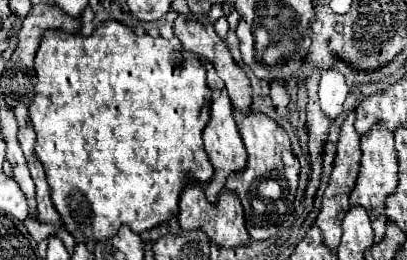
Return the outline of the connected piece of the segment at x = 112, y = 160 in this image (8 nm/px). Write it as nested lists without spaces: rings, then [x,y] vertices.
[[[109,19],[101,27],[95,27],[95,31],[91,35],[67,33],[63,29],[49,29],[49,33],[45,33],[45,37],[41,37],[41,45],[37,49],[35,75],[37,75],[35,99],[29,107],[29,117],[31,117],[33,129],[37,133],[35,153],[45,167],[47,181],[51,187],[53,205],[59,211],[65,229],[73,237],[103,241],[103,239],[113,237],[121,225],[129,225],[131,231],[135,231],[135,233],[149,231],[155,225],[159,225],[179,213],[177,203],[179,203],[179,193],[183,189],[187,173],[191,173],[201,183],[205,183],[213,177],[213,165],[203,149],[203,135],[201,135],[209,121],[209,99],[211,99],[211,91],[205,83],[205,67],[201,65],[199,57],[193,57],[193,53],[185,51],[177,39],[151,37],[149,33],[135,35],[133,29],[129,29],[127,25],[123,25],[115,19]]]

